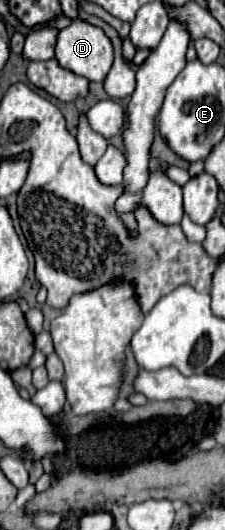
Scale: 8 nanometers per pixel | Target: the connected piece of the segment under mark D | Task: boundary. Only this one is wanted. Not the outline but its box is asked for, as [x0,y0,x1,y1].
[56,19,114,83]

